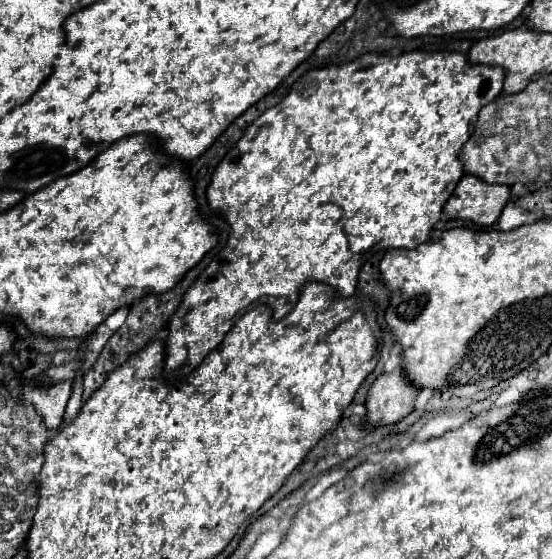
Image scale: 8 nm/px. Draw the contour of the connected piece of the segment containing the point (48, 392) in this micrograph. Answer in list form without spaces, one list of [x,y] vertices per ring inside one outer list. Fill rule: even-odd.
[[[60,381],[52,387],[40,387],[40,389],[26,389],[22,391],[20,399],[36,403],[38,413],[42,415],[46,427],[58,429],[62,423],[62,415],[66,409],[66,403],[72,395],[72,383],[70,381]]]

